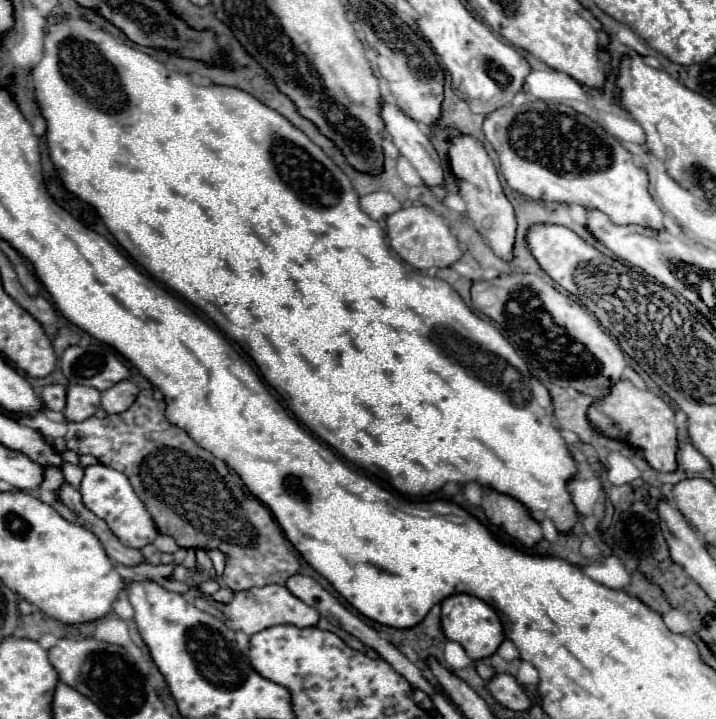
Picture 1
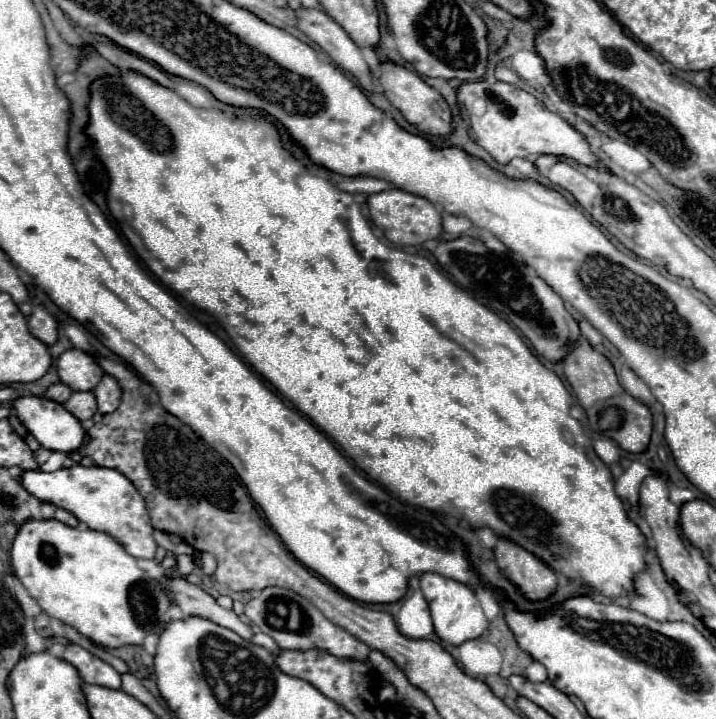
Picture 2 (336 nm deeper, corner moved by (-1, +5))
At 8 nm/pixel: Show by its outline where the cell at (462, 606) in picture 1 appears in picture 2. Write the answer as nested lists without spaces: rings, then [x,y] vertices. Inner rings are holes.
[[[421,573],[419,583],[421,583],[421,591],[429,603],[429,609],[431,609],[435,633],[439,635],[441,641],[445,641],[449,645],[461,645],[469,639],[481,637],[483,631],[489,627],[489,621],[485,619],[483,609],[469,585],[459,583],[455,579],[447,579],[437,573]]]

